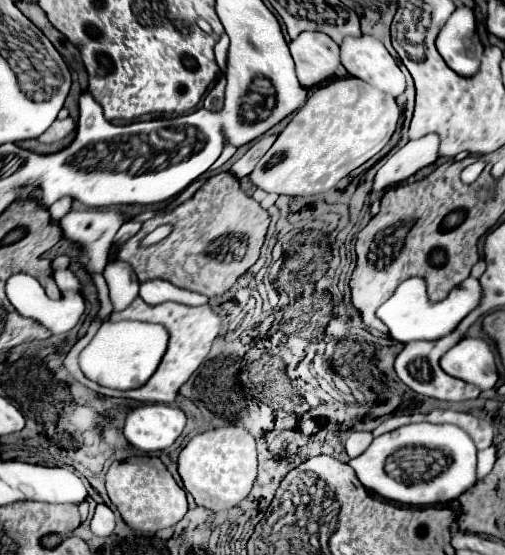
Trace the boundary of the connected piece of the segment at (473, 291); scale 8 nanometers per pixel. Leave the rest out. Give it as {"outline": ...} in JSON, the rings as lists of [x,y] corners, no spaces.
{"outline":[[[411,277],[399,284],[395,294],[379,308],[379,318],[387,324],[389,336],[397,342],[411,342],[411,340],[435,340],[441,336],[447,336],[455,326],[479,304],[481,300],[481,286],[475,278],[467,278],[461,284],[457,284],[449,296],[441,302],[431,302],[427,296],[425,280],[420,277]]]}

